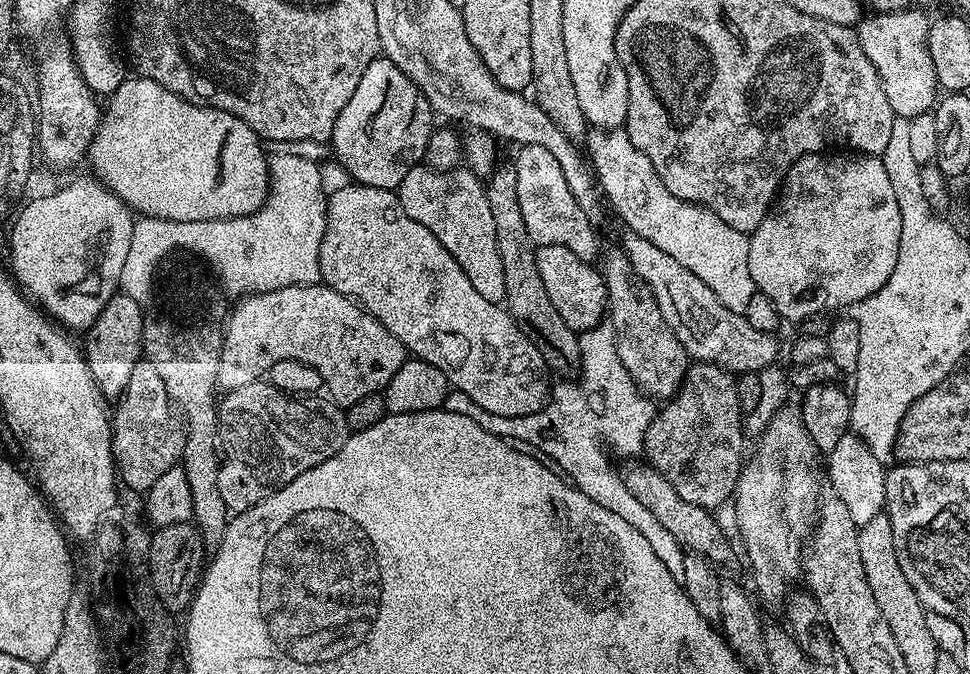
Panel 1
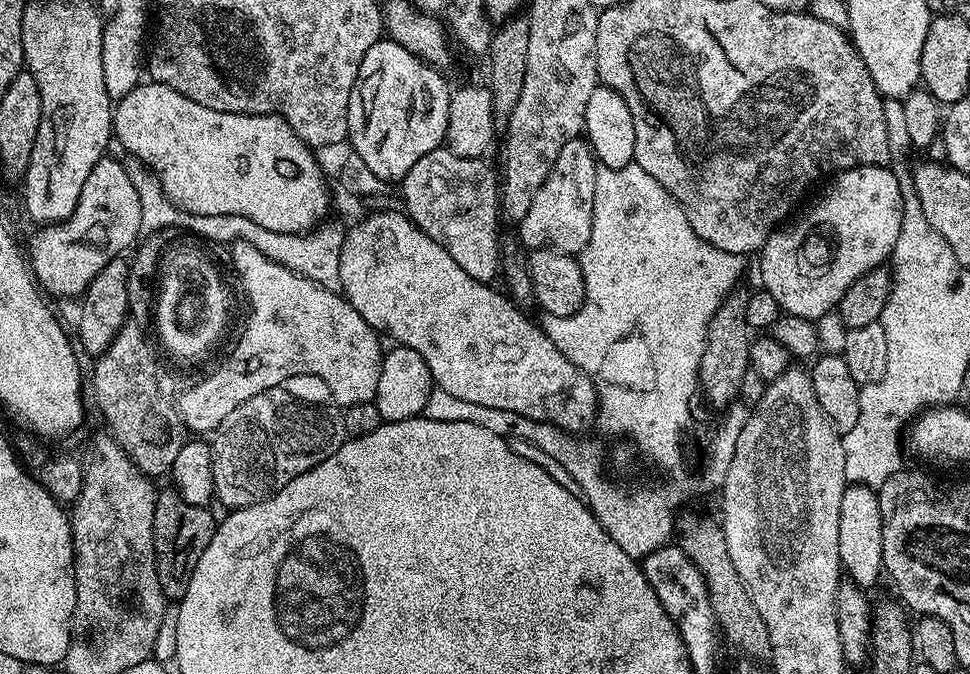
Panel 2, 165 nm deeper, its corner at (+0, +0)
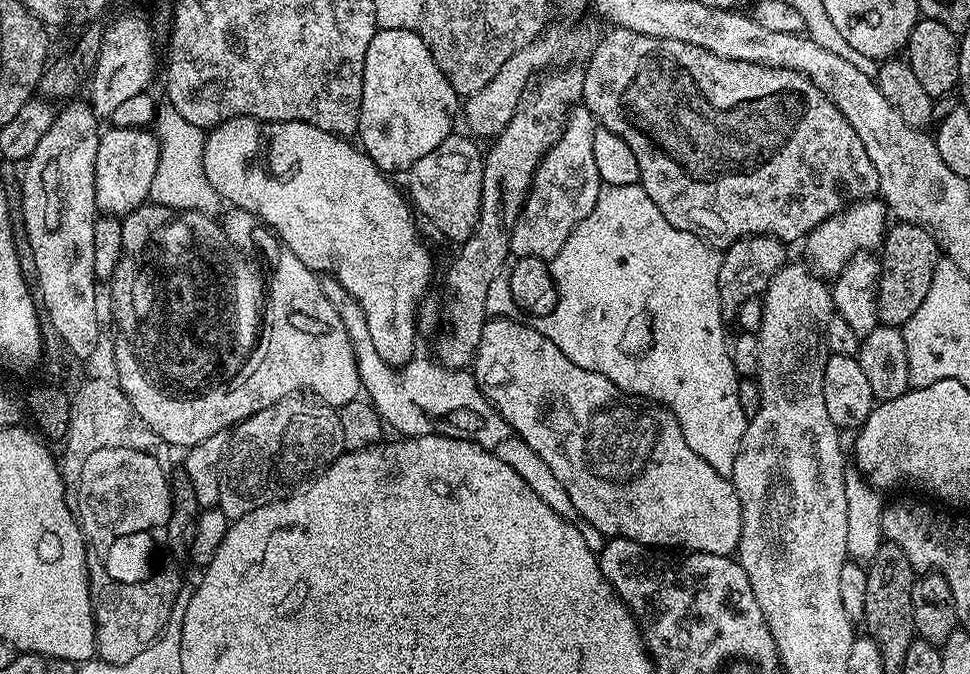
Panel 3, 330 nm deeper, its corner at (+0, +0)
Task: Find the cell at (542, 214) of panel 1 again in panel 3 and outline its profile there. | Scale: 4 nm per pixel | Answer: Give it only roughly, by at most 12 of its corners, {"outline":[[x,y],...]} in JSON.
{"outline":[[577,106],[532,176],[513,257],[551,262],[602,187]]}

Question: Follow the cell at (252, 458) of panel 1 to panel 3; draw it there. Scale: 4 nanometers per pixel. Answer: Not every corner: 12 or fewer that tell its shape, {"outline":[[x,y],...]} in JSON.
{"outline":[[285,398],[231,429],[219,510],[283,500],[345,451],[337,409]]}

